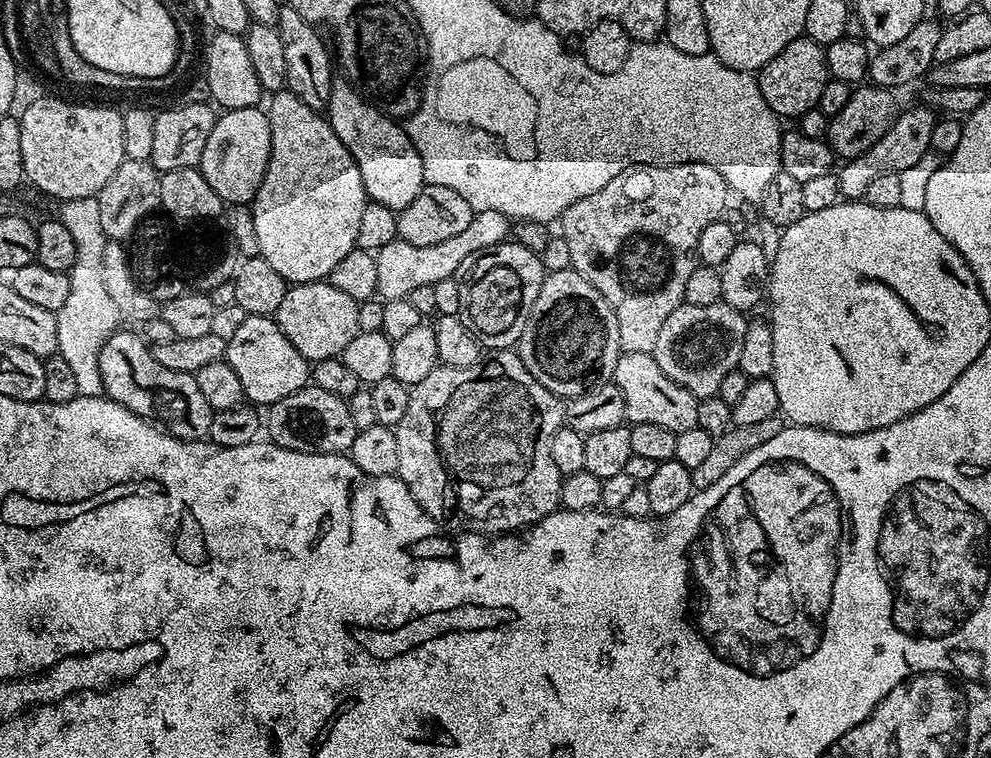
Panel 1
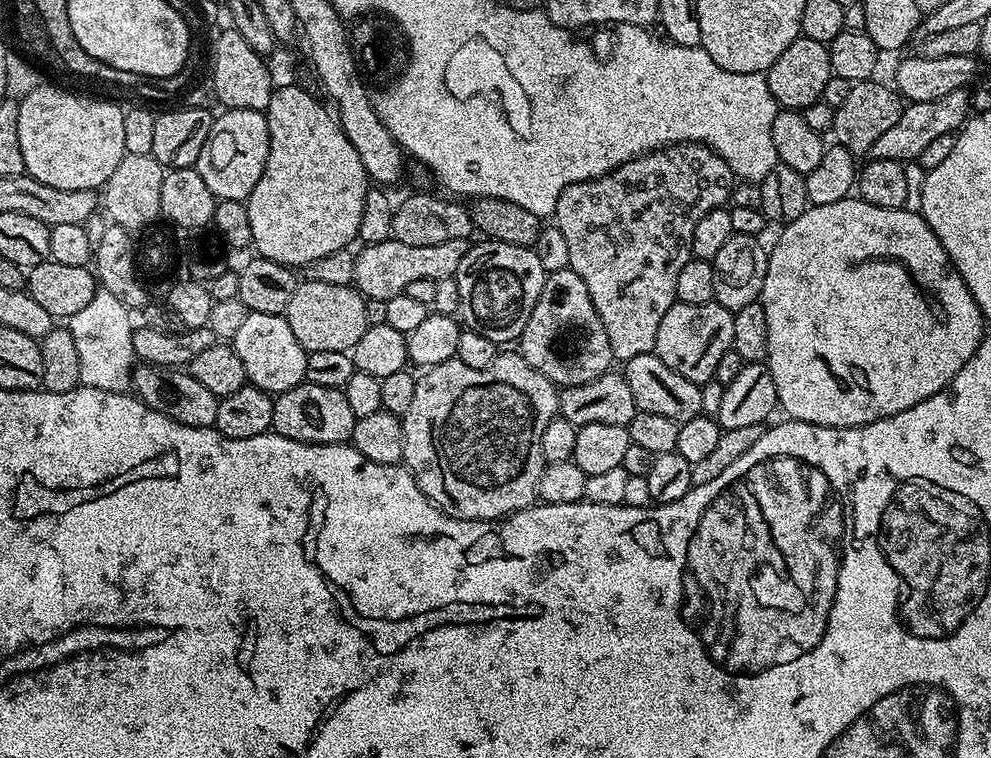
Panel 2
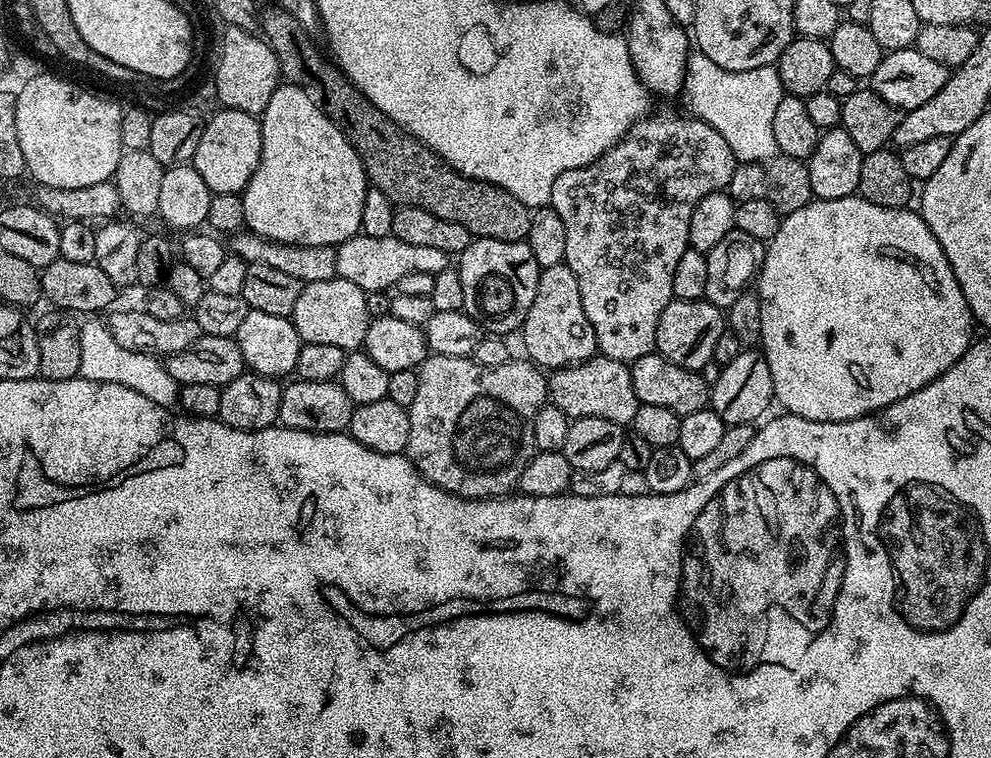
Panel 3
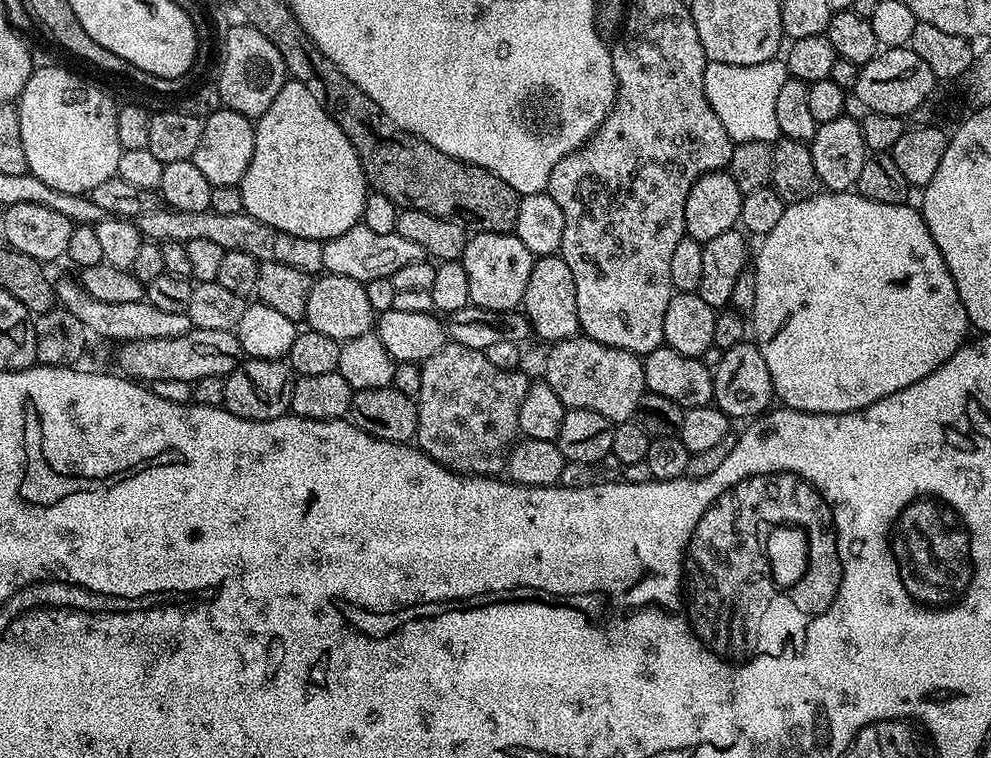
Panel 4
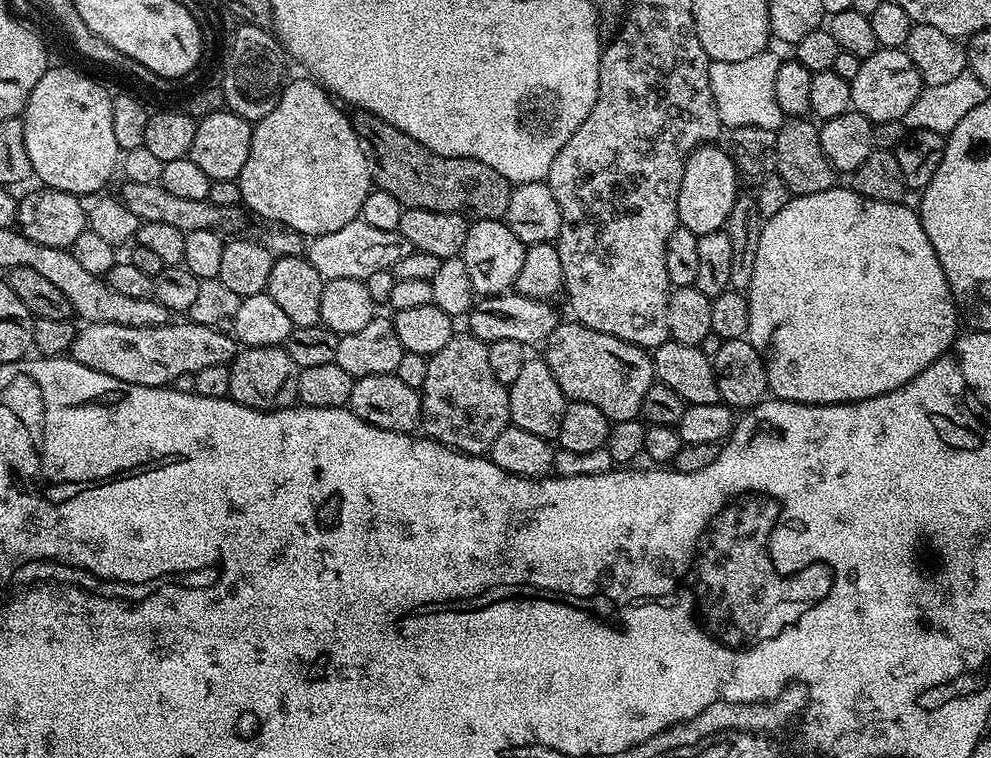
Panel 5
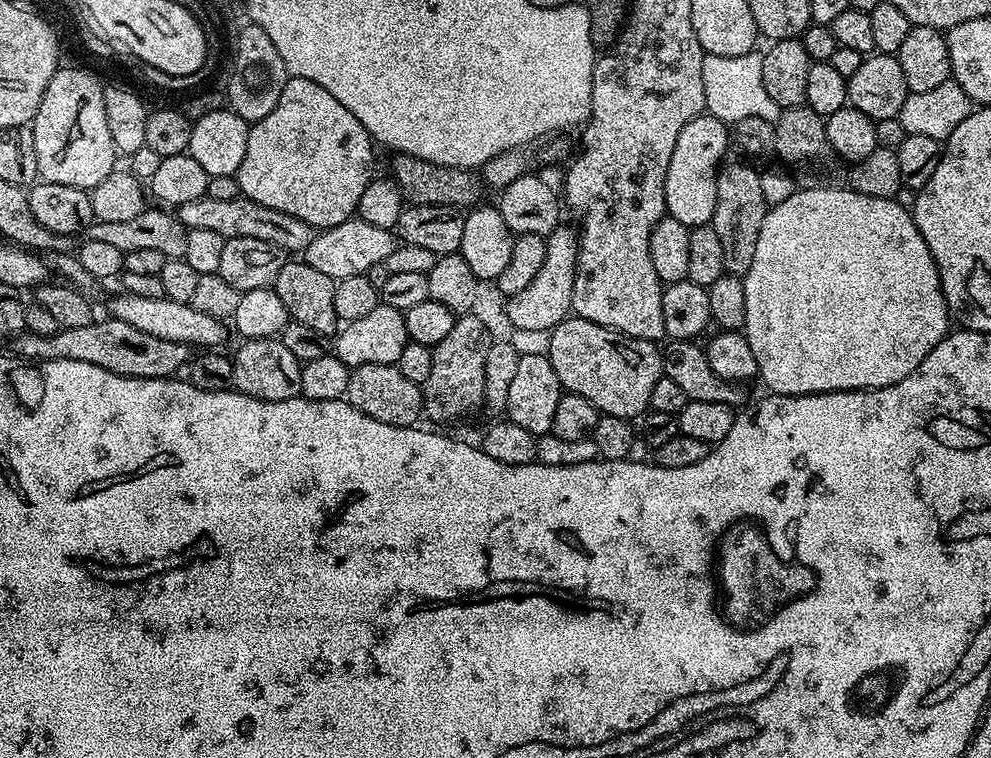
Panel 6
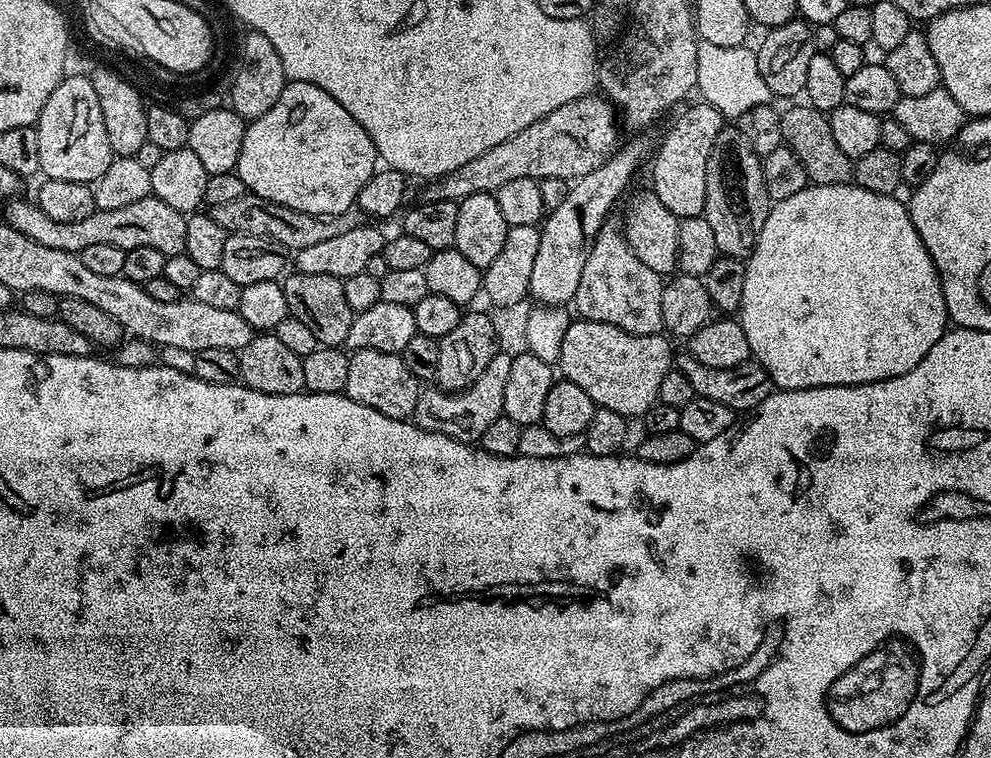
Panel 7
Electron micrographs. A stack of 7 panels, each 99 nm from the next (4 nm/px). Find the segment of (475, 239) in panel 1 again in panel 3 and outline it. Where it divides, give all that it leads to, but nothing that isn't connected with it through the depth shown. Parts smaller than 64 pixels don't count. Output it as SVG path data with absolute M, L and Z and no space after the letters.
M363 234L352 236L336 248L338 258L337 277L346 282L354 282L364 292L388 292L395 289L398 278L405 274L439 274L450 267L449 253L430 246L410 246L397 236L370 238Z

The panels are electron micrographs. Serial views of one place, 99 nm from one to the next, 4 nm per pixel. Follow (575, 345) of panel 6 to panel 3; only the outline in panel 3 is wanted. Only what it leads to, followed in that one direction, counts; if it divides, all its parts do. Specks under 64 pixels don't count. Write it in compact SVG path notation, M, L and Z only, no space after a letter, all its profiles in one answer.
M595 355L591 360L569 368L557 368L548 376L548 398L562 414L578 418L606 418L621 426L631 425L641 404L634 394L631 367L623 360Z

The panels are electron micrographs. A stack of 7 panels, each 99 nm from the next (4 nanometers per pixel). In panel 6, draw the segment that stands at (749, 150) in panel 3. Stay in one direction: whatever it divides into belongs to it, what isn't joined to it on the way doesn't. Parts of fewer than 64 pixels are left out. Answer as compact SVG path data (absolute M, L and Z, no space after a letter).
M756 50L734 58L705 55L702 62L702 86L706 94L704 107L707 115L718 118L729 126L733 126L742 118L776 121L782 109L774 102L774 98L770 98L766 91L766 82L762 82L763 65L764 57Z

